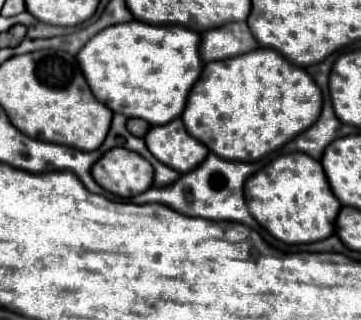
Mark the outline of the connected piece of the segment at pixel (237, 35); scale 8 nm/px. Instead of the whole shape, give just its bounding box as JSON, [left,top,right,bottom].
[199,22,257,62]

